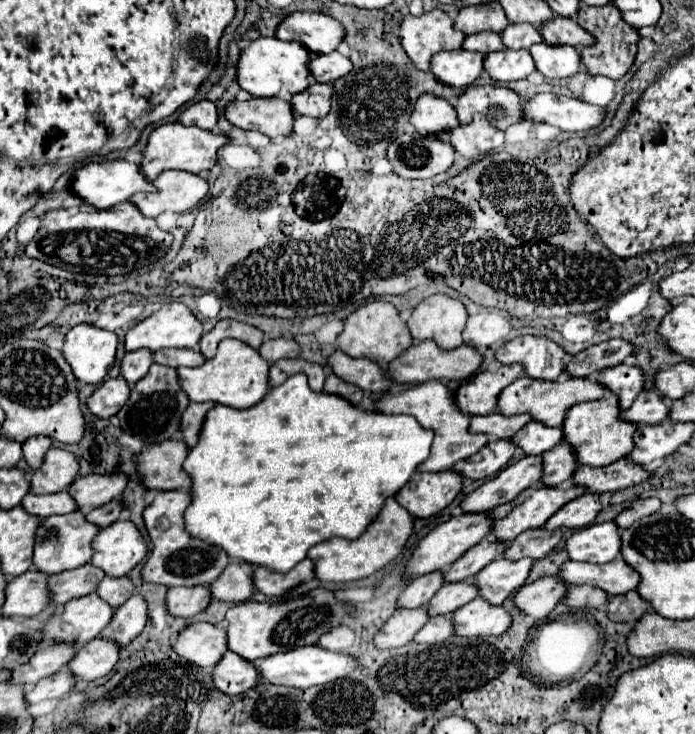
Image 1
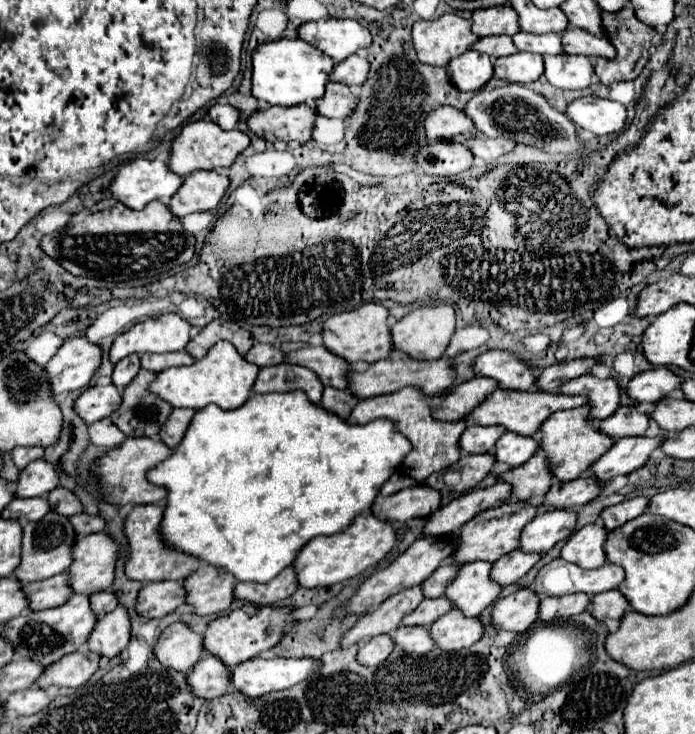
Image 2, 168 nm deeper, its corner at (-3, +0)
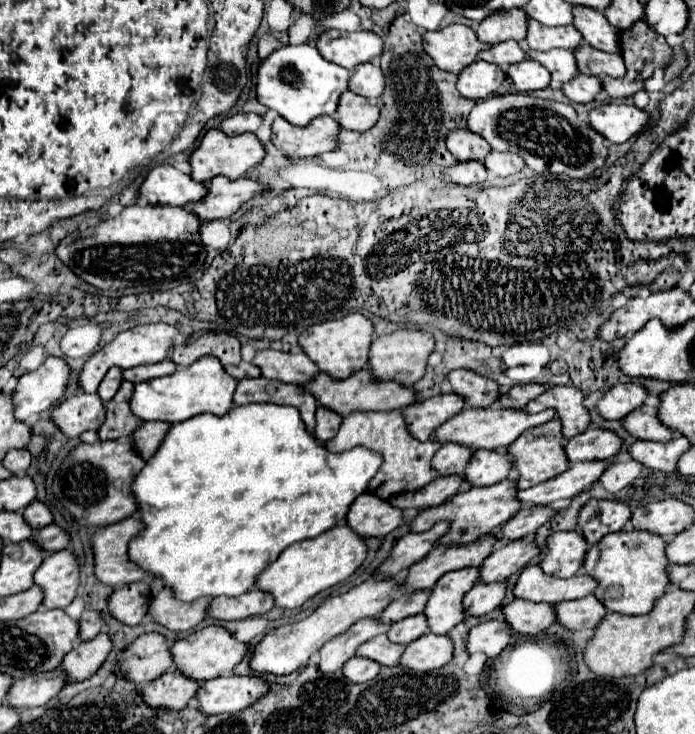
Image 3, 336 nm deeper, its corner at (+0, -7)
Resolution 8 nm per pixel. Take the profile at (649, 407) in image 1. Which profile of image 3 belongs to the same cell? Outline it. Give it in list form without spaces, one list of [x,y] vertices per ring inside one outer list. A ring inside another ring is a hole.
[[[597,426],[587,428],[583,434],[567,440],[565,456],[569,462],[591,462],[611,460],[621,450],[621,438],[611,430]]]

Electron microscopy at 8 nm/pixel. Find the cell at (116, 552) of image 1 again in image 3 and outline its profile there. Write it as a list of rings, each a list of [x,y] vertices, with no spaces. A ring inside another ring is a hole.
[[[59,550],[49,554],[35,570],[33,582],[43,590],[43,608],[51,610],[69,606],[79,590],[79,568],[73,552]]]

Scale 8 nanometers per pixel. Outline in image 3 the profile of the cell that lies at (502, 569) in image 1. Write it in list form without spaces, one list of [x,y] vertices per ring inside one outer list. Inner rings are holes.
[[[475,566],[445,572],[431,588],[423,614],[433,634],[447,634],[455,624],[463,622],[461,600],[465,592],[473,588],[477,580],[477,572],[479,570]]]

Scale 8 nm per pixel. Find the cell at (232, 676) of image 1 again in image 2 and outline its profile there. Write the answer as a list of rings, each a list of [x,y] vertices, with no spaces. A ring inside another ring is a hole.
[[[208,653],[192,667],[188,683],[196,695],[204,699],[216,699],[230,691],[232,671],[228,665],[224,665],[224,661],[220,661],[220,657]]]

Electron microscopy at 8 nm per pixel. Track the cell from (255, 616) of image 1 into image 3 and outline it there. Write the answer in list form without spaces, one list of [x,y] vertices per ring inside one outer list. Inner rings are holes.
[[[207,626],[207,628],[201,628],[193,634],[189,634],[187,638],[183,640],[177,640],[173,646],[171,646],[171,656],[173,656],[173,662],[175,666],[179,668],[181,674],[185,674],[187,678],[191,680],[197,680],[197,682],[205,682],[205,680],[211,680],[211,678],[217,678],[217,676],[227,676],[233,672],[233,668],[241,662],[241,658],[245,656],[247,652],[247,646],[239,640],[235,640],[225,628],[221,626]]]

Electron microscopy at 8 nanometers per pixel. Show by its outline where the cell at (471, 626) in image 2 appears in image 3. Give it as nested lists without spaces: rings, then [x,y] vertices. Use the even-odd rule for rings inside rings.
[[[431,632],[407,644],[397,666],[413,672],[431,672],[445,666],[453,656],[453,642],[447,636],[433,636]]]

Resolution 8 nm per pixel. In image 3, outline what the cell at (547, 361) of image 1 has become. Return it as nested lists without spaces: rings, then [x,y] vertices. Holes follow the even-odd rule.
[[[453,370],[447,380],[451,384],[451,392],[463,396],[465,404],[471,408],[489,408],[499,398],[499,386],[471,370]]]

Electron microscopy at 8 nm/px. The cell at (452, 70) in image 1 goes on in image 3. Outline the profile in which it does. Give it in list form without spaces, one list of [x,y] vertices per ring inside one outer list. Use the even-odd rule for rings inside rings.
[[[477,60],[475,64],[471,64],[469,68],[465,68],[459,74],[457,90],[465,98],[485,100],[499,90],[499,86],[505,78],[507,78],[507,74],[499,66],[489,64],[485,60]]]

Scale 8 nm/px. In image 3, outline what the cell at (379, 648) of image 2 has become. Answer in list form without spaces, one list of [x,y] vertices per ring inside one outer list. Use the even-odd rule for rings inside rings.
[[[357,656],[355,658],[351,658],[343,668],[341,668],[341,672],[343,672],[343,676],[349,680],[349,682],[355,682],[355,684],[361,684],[361,682],[369,682],[369,680],[373,680],[377,674],[379,674],[379,664],[373,664],[371,660],[357,660]]]

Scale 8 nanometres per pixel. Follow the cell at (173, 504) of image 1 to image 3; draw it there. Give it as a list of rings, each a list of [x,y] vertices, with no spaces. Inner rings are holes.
[[[125,518],[91,534],[95,558],[93,572],[99,582],[117,588],[121,584],[131,584],[149,578],[149,574],[141,572],[137,564],[133,564],[127,556],[127,544],[141,528],[143,524],[137,518]]]

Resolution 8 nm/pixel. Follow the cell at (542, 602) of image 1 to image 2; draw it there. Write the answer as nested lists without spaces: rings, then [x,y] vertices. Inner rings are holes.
[[[520,589],[504,599],[498,599],[492,611],[492,623],[502,631],[524,633],[540,611],[540,595],[532,589]]]

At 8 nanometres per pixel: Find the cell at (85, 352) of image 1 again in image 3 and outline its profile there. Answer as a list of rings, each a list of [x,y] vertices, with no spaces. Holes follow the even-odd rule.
[[[49,356],[37,370],[21,374],[11,392],[15,420],[29,422],[51,408],[63,396],[69,372],[69,366],[61,358]]]

